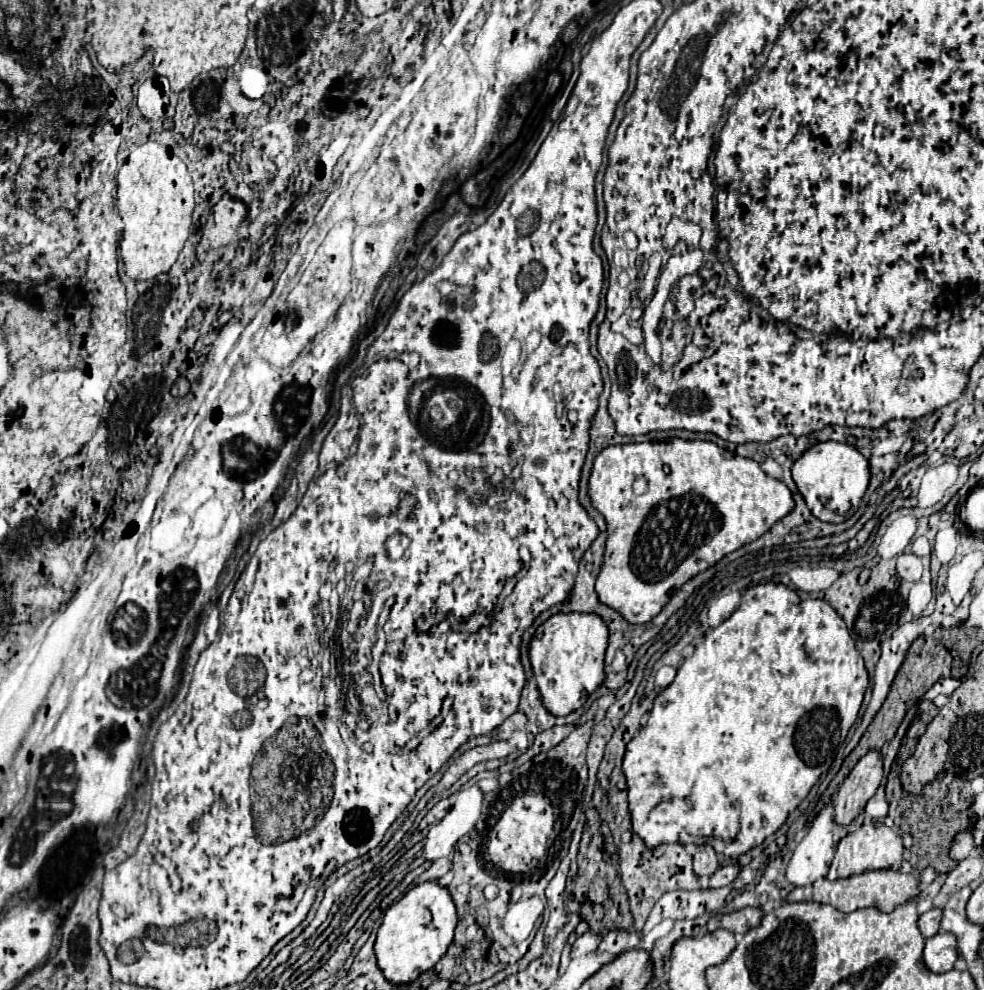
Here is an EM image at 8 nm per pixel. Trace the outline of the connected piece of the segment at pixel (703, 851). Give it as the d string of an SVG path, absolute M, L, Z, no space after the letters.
M704 843L704 845L698 845L696 847L696 853L694 853L694 873L698 877L710 877L714 871L718 869L718 857L716 857L716 851Z

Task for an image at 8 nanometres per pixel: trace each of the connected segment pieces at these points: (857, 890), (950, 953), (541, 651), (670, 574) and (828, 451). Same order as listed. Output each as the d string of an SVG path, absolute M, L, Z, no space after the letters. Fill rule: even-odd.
M864 871L860 875L852 875L848 879L838 879L838 881L828 880L826 877L817 880L811 886L795 887L787 896L787 902L814 901L822 904L832 903L833 907L852 913L856 909L864 907L876 907L884 913L890 913L898 905L918 897L920 893L920 881L914 873L900 873L900 871Z
M940 931L934 937L926 939L922 959L934 973L950 971L958 959L958 937L954 933Z
M556 613L544 621L530 641L530 665L538 683L542 705L556 717L580 709L588 695L604 681L604 651L608 629L604 621L592 613Z
M682 439L606 447L594 459L588 497L594 509L602 513L608 527L604 563L596 579L596 595L600 603L612 607L634 625L648 623L660 613L674 589L720 561L724 555L758 539L794 509L788 487L778 479L766 477L754 459L734 455L710 441ZM664 465L670 467L670 475L664 473ZM638 477L648 479L648 491L644 495L636 495L632 489L632 483Z
M826 441L810 447L802 457L792 465L792 479L804 497L810 513L826 523L842 523L858 509L860 499L864 497L870 481L868 459L860 455L852 445Z

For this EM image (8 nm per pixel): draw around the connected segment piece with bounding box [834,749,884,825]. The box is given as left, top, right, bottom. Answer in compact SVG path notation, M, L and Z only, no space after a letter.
M868 751L856 767L850 771L846 781L840 785L836 795L836 823L848 825L866 805L866 801L876 793L882 781L882 757L880 751Z

